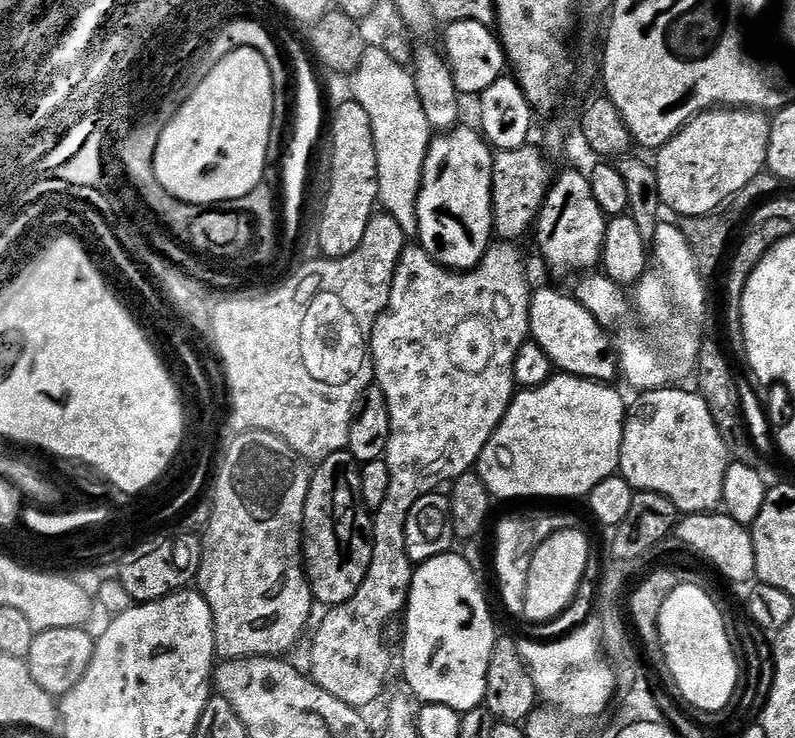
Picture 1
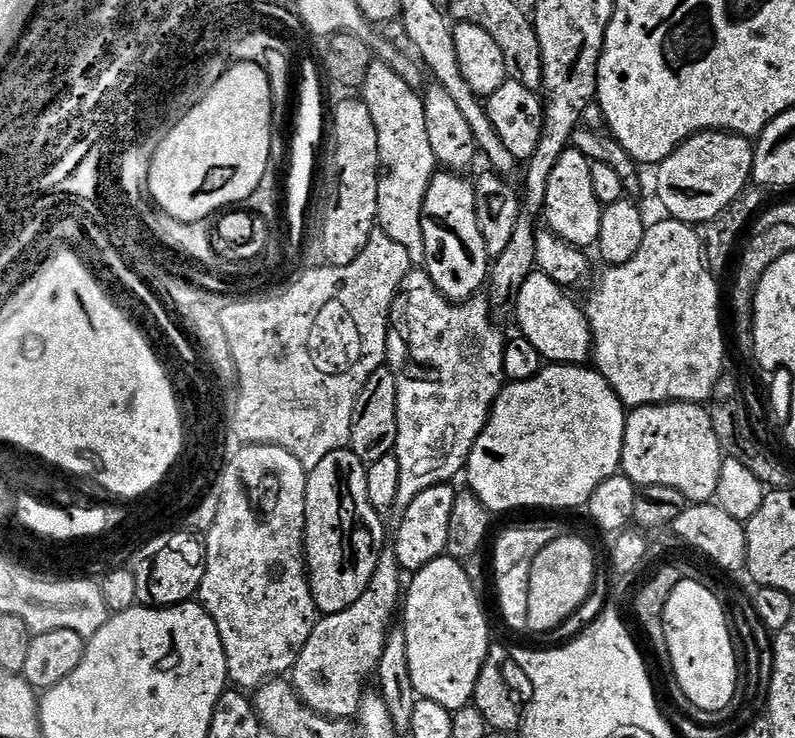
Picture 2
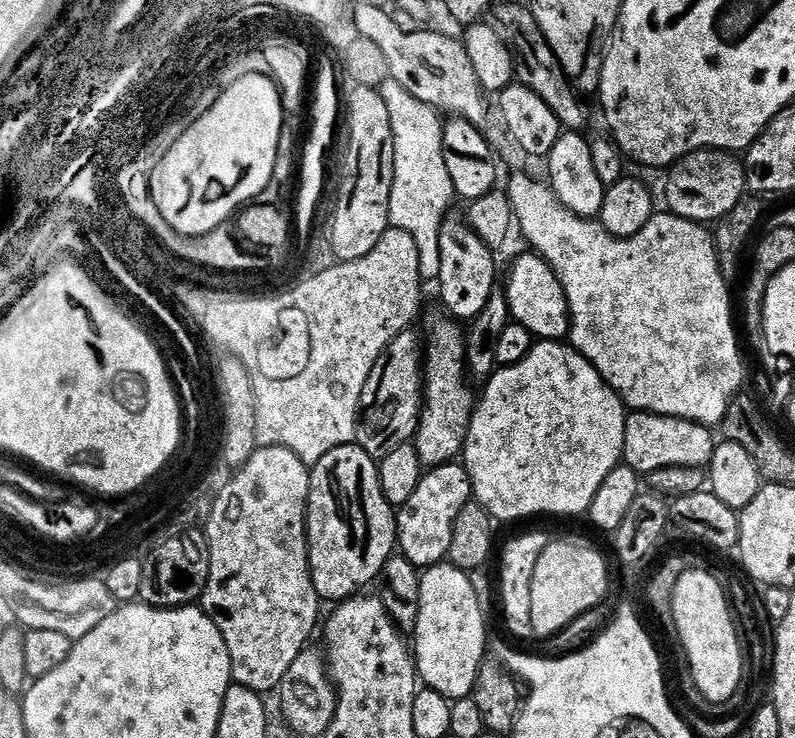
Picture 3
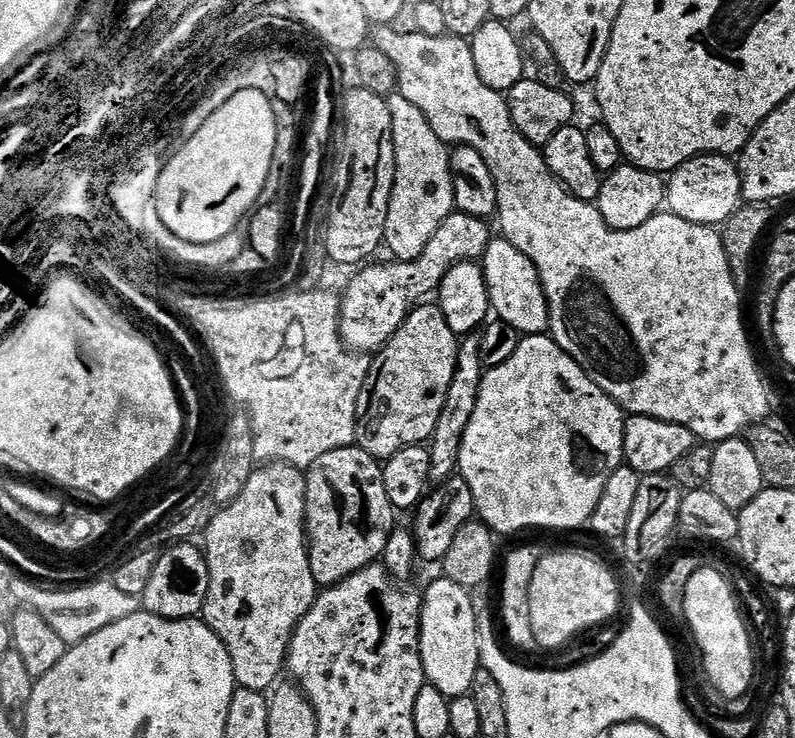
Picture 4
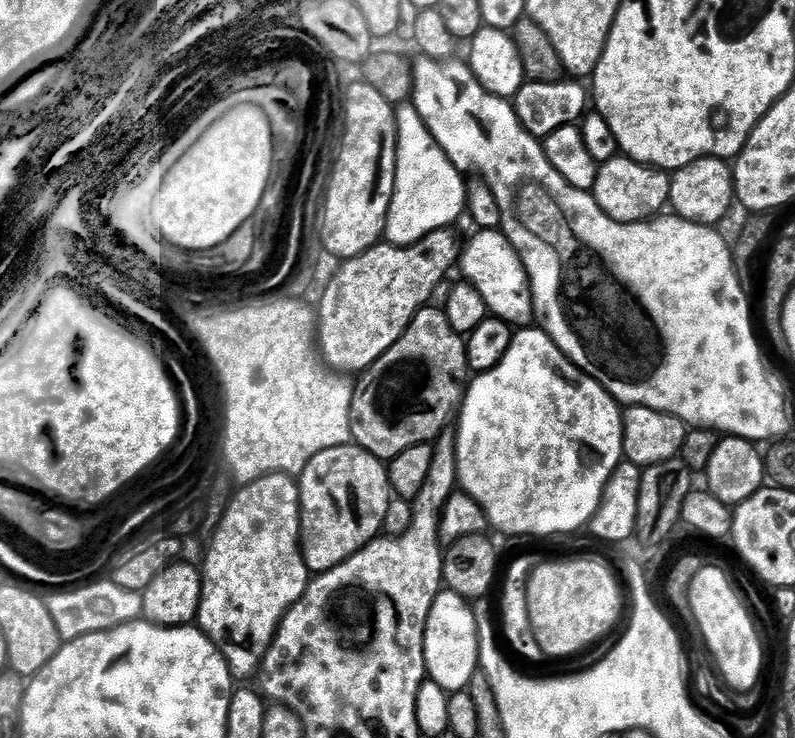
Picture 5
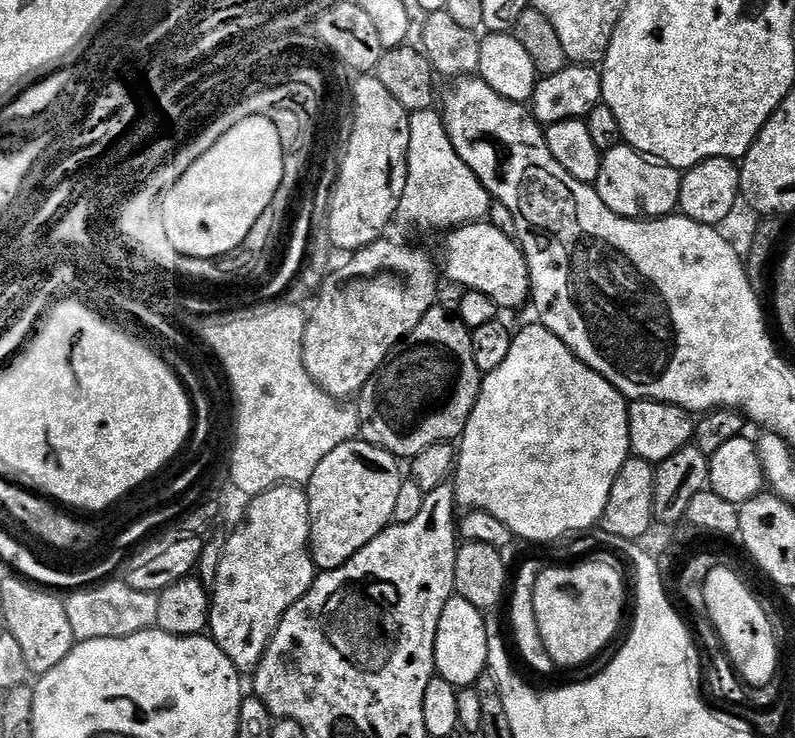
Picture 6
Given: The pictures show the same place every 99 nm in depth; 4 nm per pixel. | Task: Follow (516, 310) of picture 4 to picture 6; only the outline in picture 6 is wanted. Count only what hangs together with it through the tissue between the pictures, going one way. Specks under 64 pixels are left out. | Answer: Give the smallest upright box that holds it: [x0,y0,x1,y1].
[442,222,530,310]

